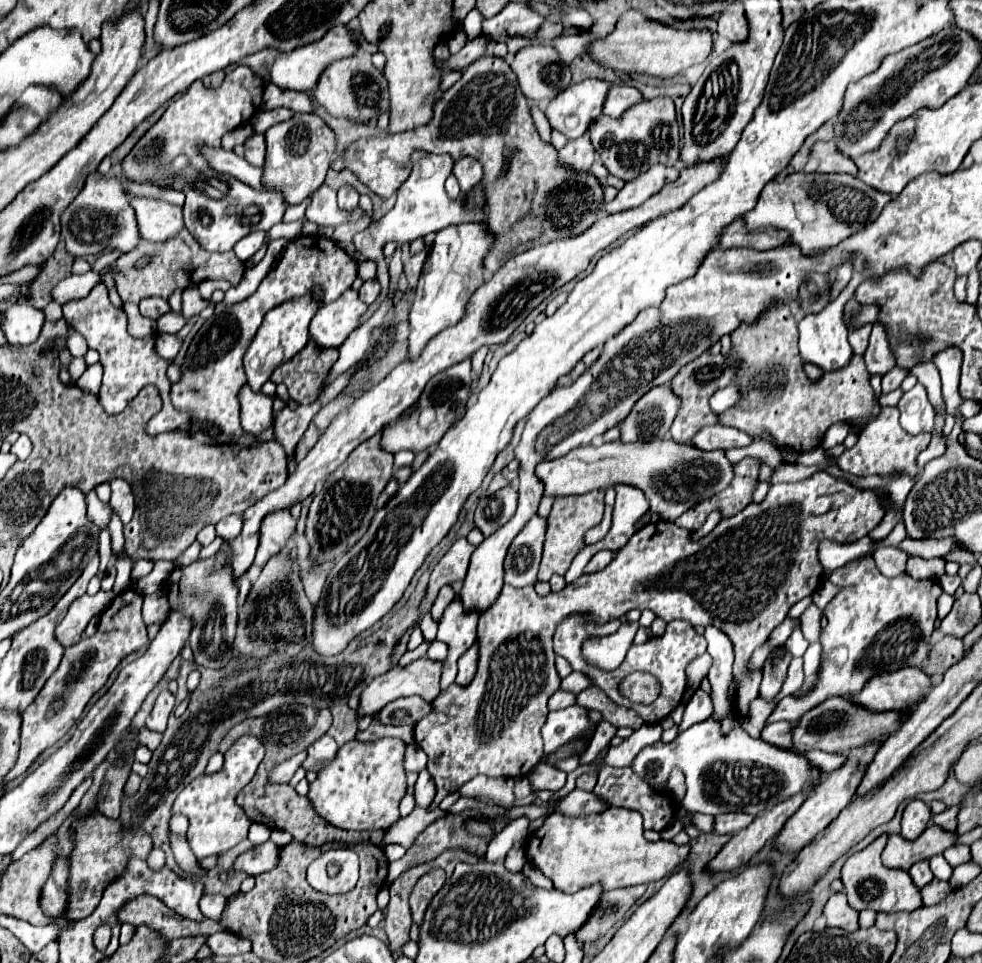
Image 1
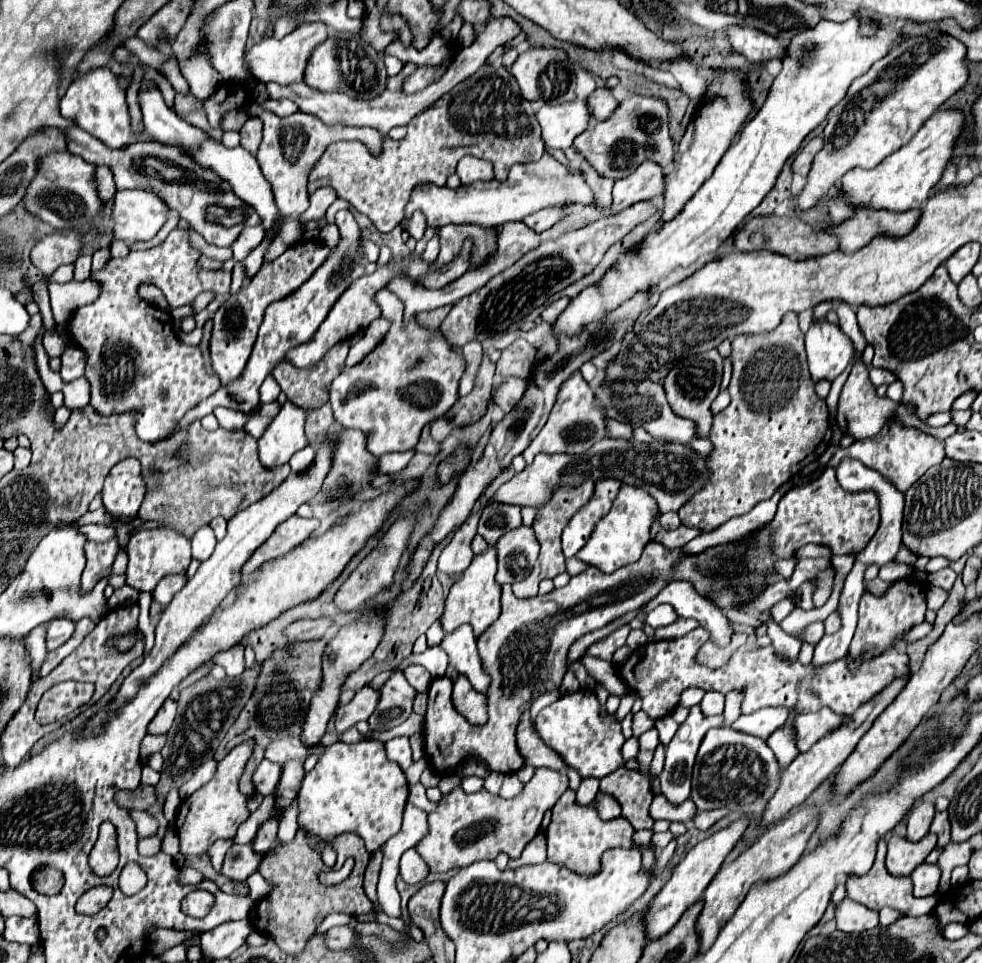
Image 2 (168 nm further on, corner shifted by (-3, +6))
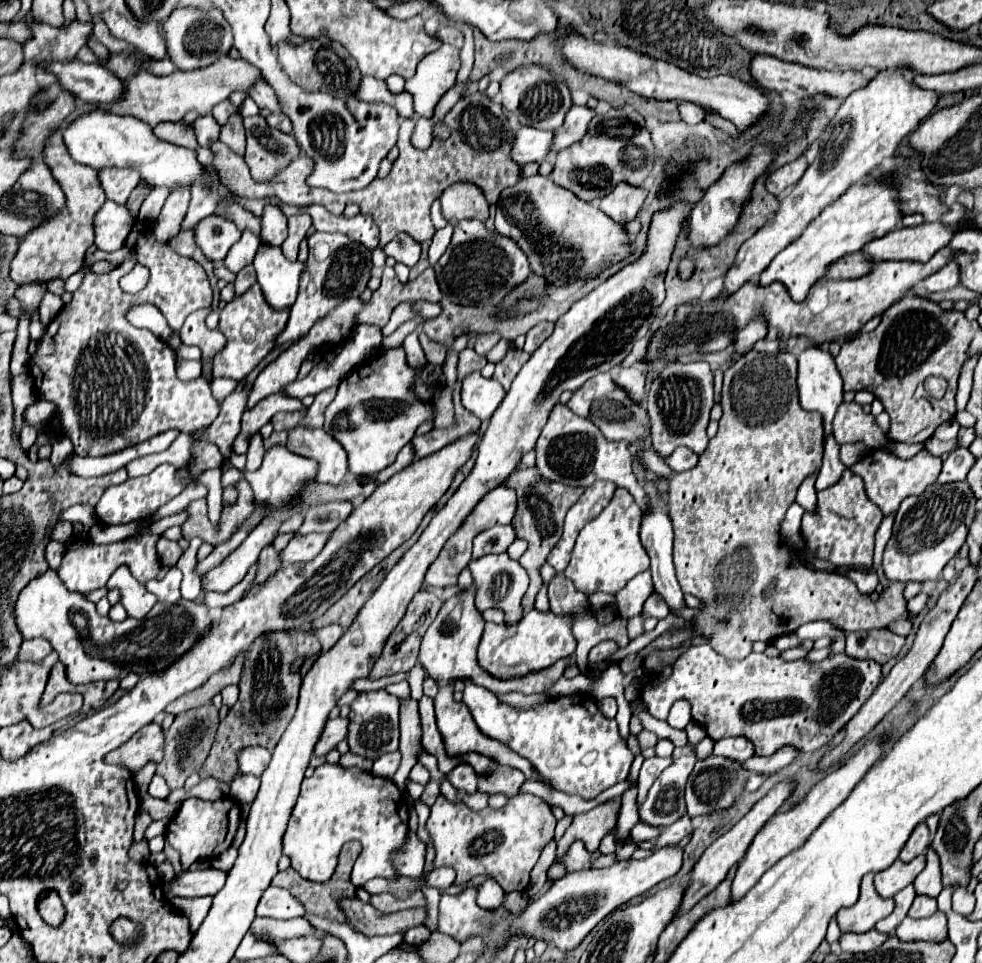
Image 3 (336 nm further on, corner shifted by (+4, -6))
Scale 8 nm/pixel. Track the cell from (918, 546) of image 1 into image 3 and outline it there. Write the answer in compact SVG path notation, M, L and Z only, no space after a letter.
M850 570L850 572L854 572L854 576L850 574L850 578L856 582L856 586L862 594L872 594L874 588L878 586L878 576L874 572L870 572L870 570Z

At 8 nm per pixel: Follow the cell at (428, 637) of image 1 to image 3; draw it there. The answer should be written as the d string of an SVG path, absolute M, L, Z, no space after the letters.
M394 674L394 676L388 676L388 678L380 678L380 680L370 680L368 676L366 678L358 678L354 680L354 684L350 686L352 690L356 692L370 692L370 690L382 690L386 688L388 684L394 684L394 682L402 682L406 678L406 674Z

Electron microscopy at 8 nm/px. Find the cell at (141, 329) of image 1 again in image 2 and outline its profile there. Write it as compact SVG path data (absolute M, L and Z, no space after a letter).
M87 278L85 282L69 280L65 284L51 282L49 284L49 296L51 296L51 308L57 324L65 324L69 316L87 304L96 301L101 292L101 284Z

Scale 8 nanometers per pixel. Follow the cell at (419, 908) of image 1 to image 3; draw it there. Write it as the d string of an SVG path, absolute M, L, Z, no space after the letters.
M340 898L338 906L342 908L346 922L352 924L354 930L364 936L384 936L402 932L402 928L420 926L428 912L426 908L412 908L396 914L384 914L356 898Z

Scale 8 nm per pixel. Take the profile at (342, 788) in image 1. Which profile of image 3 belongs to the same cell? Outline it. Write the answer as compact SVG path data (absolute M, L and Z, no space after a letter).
M322 764L302 782L300 796L282 840L282 854L292 860L292 868L302 878L326 882L334 874L344 842L358 840L362 844L362 854L354 864L352 884L360 888L372 878L394 880L400 876L394 868L392 856L402 850L406 836L408 806L392 780L376 778L358 768L344 770L338 764Z

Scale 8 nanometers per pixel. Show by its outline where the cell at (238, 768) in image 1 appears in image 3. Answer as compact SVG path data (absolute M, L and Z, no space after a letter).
M190 798L182 802L178 814L168 824L168 842L172 848L180 854L182 870L188 870L188 866L200 858L214 858L222 854L226 848L230 848L234 834L240 824L240 808L234 800L222 798L216 802L206 802L198 798Z

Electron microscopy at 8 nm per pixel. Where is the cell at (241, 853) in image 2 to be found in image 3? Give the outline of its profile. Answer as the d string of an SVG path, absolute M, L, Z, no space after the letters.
M214 868L208 870L186 870L184 874L174 878L174 884L164 890L166 900L178 898L196 898L196 896L214 896L220 892L222 884L226 882L226 872L214 872Z

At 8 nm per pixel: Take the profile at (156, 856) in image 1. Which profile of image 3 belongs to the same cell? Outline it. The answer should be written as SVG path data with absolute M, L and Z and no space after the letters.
M142 840L142 842L134 842L132 846L130 846L130 858L132 860L136 860L136 862L146 862L148 860L148 856L150 856L150 850L148 850L148 844L146 844L146 840Z

